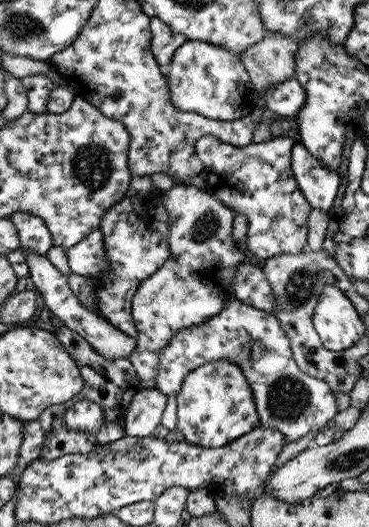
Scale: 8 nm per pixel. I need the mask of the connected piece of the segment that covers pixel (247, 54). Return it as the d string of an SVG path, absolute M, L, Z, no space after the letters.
M271 33L239 56L260 98L257 107L264 108L262 96L271 85L294 78L297 50L299 46L291 38Z

